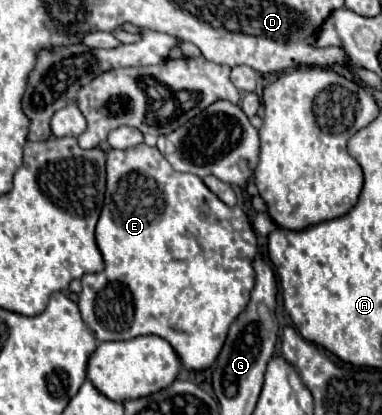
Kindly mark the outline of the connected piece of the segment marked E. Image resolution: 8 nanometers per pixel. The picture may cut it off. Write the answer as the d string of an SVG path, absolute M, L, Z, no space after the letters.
M138 144L128 150L110 150L108 152L108 186L106 186L106 200L100 214L100 220L96 224L96 244L104 256L104 270L98 274L84 274L82 276L82 292L78 300L78 308L82 314L82 320L86 326L94 332L98 340L130 340L144 334L156 334L170 342L174 352L180 356L180 362L186 370L206 370L214 364L218 358L224 340L228 336L228 326L246 310L250 292L256 282L254 272L254 260L260 252L258 238L248 222L248 216L240 206L228 208L204 182L202 178L196 178L194 174L184 174L178 170L172 170L172 166L166 162L166 158L158 152L158 148L150 148L148 144Z

